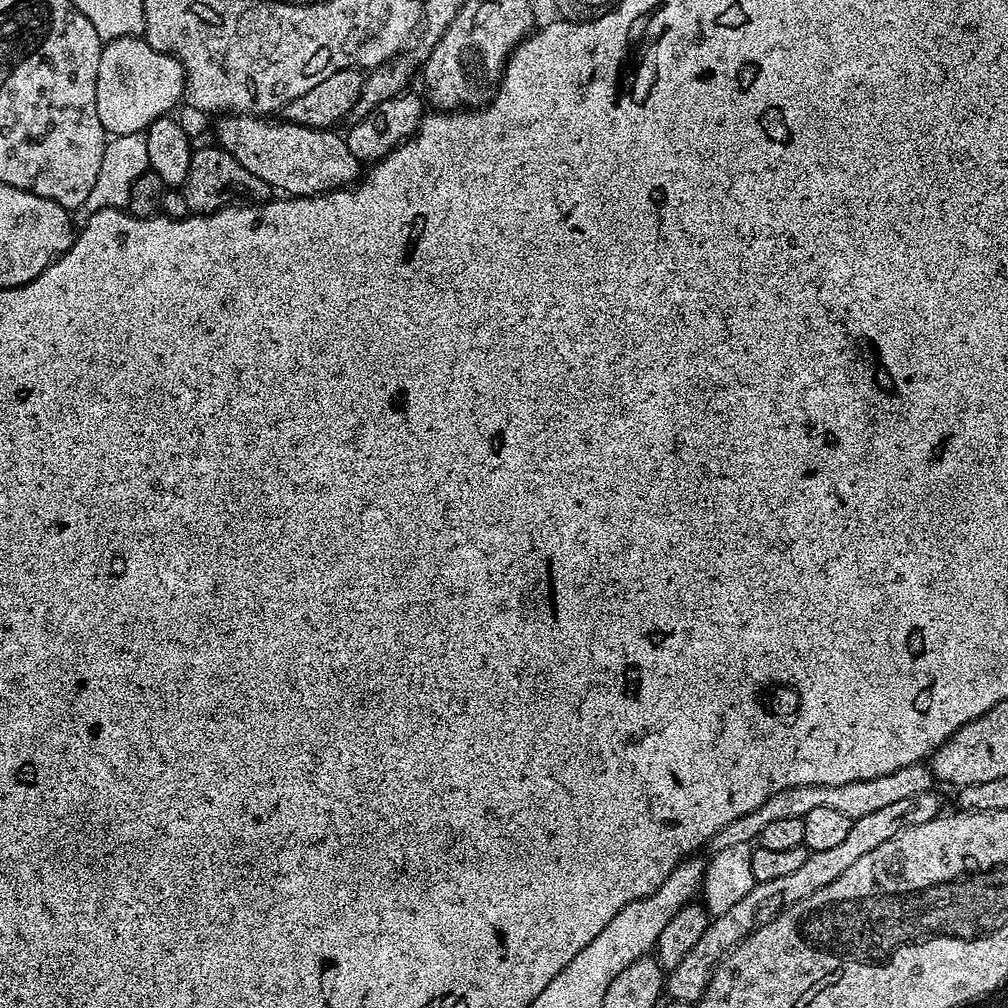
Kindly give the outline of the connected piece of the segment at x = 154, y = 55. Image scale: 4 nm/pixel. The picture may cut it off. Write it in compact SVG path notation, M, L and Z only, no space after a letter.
M123 36L107 41L100 50L95 102L98 120L110 136L143 133L183 99L185 70L175 56L156 51L140 36Z

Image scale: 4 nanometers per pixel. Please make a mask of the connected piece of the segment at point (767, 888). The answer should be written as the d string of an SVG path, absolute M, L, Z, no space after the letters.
M939 791L923 792L914 798L906 798L905 801L894 802L883 810L874 810L863 818L853 820L850 831L839 846L833 846L831 850L809 852L806 863L794 874L786 874L786 878L773 878L770 882L755 883L753 888L744 898L739 899L730 910L721 916L713 916L709 919L705 932L702 934L694 948L690 950L678 966L667 973L666 992L672 1000L681 1000L690 1006L695 1005L704 996L706 986L712 977L712 971L716 965L728 955L732 949L748 937L751 932L766 926L778 914L782 914L790 906L802 902L802 898L810 898L822 886L830 886L834 878L846 874L858 858L870 854L874 846L882 846L882 842L890 842L904 828L910 826L922 826L922 822L930 822L935 816L941 815Z

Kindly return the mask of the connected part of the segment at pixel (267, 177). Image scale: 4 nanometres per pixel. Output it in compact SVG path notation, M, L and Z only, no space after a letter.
M224 114L216 124L215 143L230 153L231 156L254 178L262 178L269 189L280 194L294 196L320 196L323 192L335 192L337 188L355 185L362 176L362 162L350 154L350 146L339 131L326 128L310 128L301 124L289 124L276 118L261 118L251 114Z

